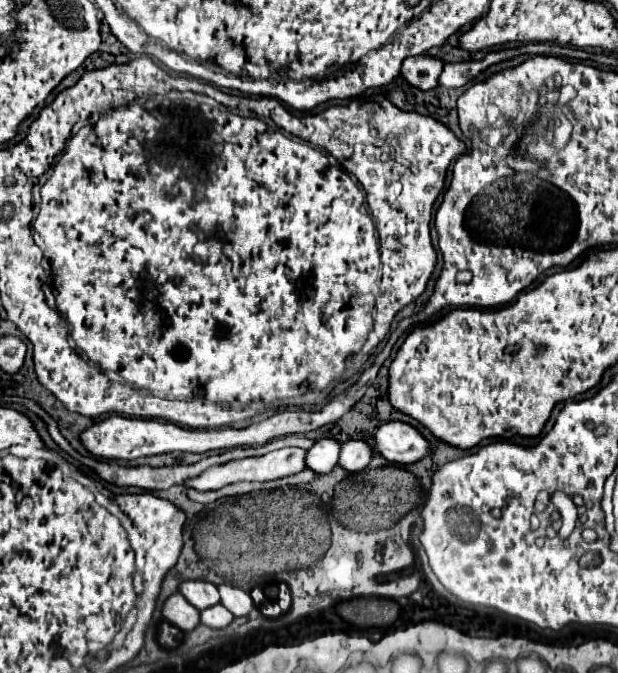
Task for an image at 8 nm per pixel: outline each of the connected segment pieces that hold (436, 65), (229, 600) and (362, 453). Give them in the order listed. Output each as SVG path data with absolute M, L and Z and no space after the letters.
M411 56L401 64L401 76L405 78L405 82L419 90L435 88L441 70L443 62L439 58L429 56Z
M219 584L217 590L219 590L219 596L221 596L221 604L233 616L247 616L253 610L251 596L247 592L243 592L241 588L229 586L229 584Z
M349 440L341 442L341 452L339 452L339 462L337 466L345 468L347 472L359 472L363 470L373 456L373 448L361 440Z

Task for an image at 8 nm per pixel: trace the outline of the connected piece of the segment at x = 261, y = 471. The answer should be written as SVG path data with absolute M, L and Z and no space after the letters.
M283 448L283 450L275 450L275 452L269 452L265 456L257 456L257 458L231 460L227 464L207 468L201 476L195 476L195 478L189 478L187 482L183 482L183 486L199 490L199 492L207 492L207 490L219 490L219 488L223 488L227 484L235 484L235 482L243 482L243 480L247 480L247 482L253 482L253 480L257 480L257 482L277 480L277 478L301 472L305 468L303 456L305 456L305 450L301 450L301 448Z

